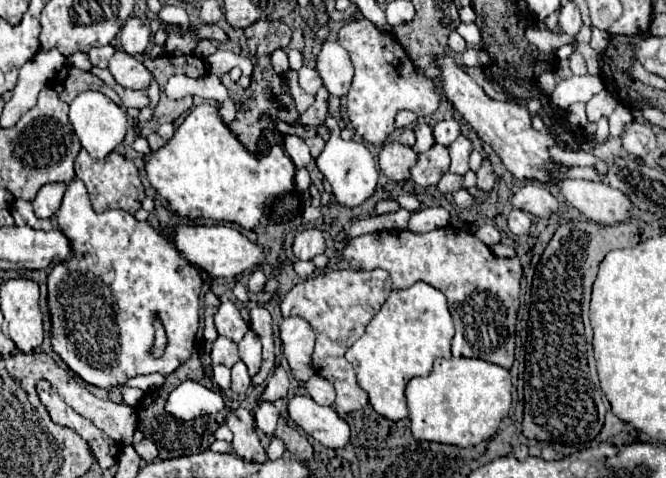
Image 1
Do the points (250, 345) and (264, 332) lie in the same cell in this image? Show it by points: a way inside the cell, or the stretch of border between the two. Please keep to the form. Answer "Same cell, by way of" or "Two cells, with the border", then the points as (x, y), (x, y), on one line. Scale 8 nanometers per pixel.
Two cells, with the border (249, 328), (252, 328), (255, 331), (255, 334), (258, 335), (263, 347), (263, 367), (260, 369), (260, 372), (255, 376), (255, 378), (252, 379)

